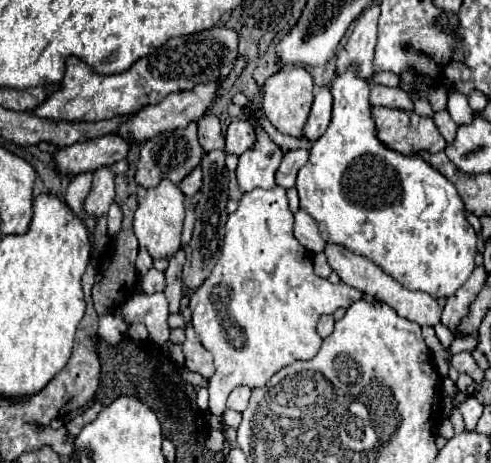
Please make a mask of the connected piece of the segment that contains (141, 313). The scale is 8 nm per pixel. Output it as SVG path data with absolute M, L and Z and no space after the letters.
M163 292L135 294L121 306L121 316L127 324L145 324L155 344L163 346L169 340L167 298Z

